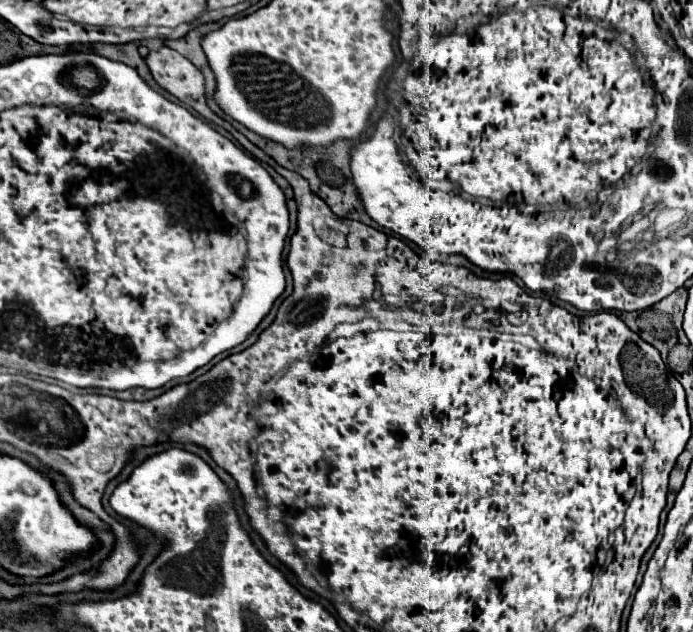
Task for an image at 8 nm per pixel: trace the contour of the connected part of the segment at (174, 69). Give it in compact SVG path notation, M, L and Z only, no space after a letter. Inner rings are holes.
M163 46L163 48L157 50L157 52L149 52L149 56L147 56L145 60L147 60L147 66L149 66L149 70L151 70L155 82L157 82L163 90L167 90L167 92L173 94L175 98L179 98L183 104L191 106L195 112L199 112L199 114L201 114L203 118L207 118L209 122L213 122L213 124L217 124L217 126L223 126L223 128L225 128L225 130L227 130L227 132L229 132L245 150L249 150L255 158L259 158L259 160L265 162L267 154L265 154L263 150L259 150L255 144L251 144L241 132L237 132L229 122L225 122L223 118L219 118L219 116L207 106L207 98L205 98L205 78L203 78L203 74L201 74L201 70L195 68L185 56L181 56L179 52L175 52L175 50L171 50L171 48Z

